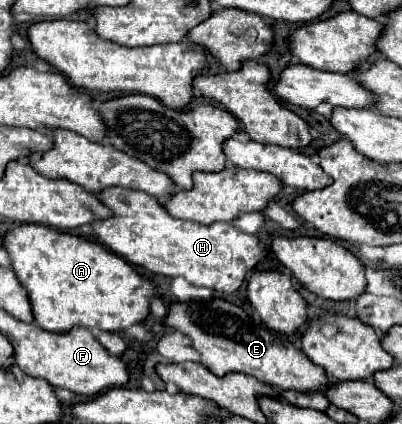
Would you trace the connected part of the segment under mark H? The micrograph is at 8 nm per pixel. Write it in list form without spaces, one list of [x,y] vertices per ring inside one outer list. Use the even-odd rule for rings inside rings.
[[[107,189],[99,199],[115,213],[107,221],[95,221],[93,229],[99,241],[113,253],[135,267],[165,277],[183,277],[191,285],[209,287],[221,293],[235,293],[247,273],[267,261],[267,255],[255,235],[239,231],[233,223],[215,223],[211,227],[195,225],[195,221],[175,219],[163,203],[147,193],[131,193],[131,189]]]

